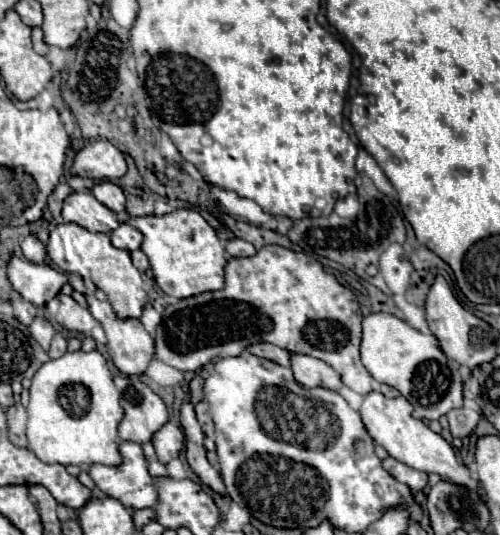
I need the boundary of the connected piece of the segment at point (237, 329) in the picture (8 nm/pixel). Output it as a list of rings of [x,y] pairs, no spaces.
[[[262,246],[250,258],[230,258],[226,264],[226,286],[216,292],[204,292],[198,296],[184,298],[168,306],[162,314],[162,324],[156,330],[156,358],[186,372],[200,370],[210,360],[220,356],[240,356],[250,344],[270,342],[288,352],[298,352],[314,356],[330,364],[340,372],[342,382],[356,390],[358,394],[372,392],[374,380],[360,362],[360,338],[362,338],[362,310],[358,298],[348,286],[342,286],[338,278],[322,268],[322,264],[306,256],[304,252],[294,252],[284,246]]]

